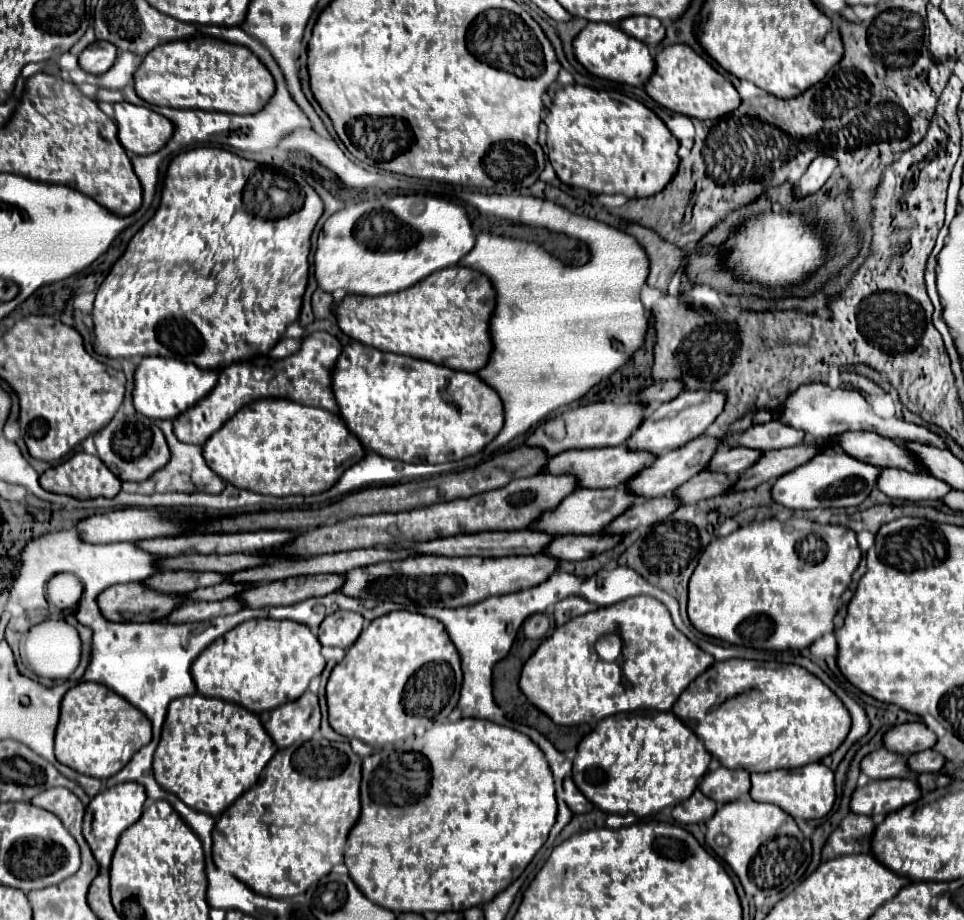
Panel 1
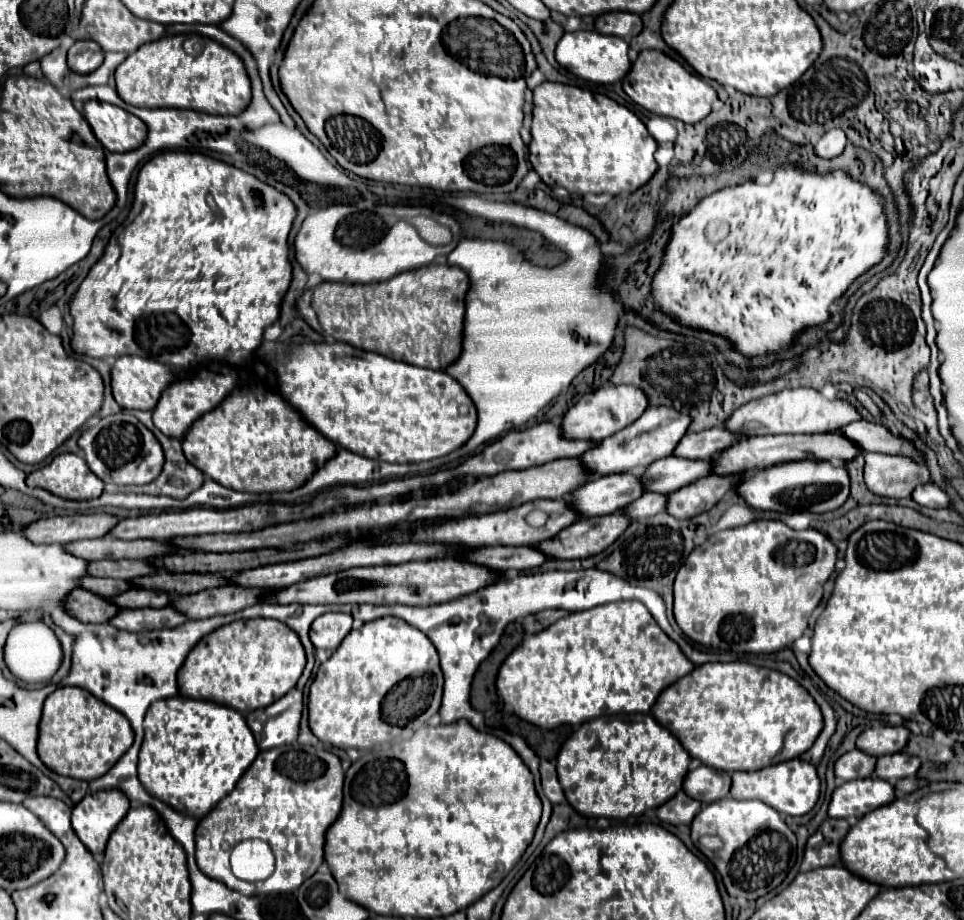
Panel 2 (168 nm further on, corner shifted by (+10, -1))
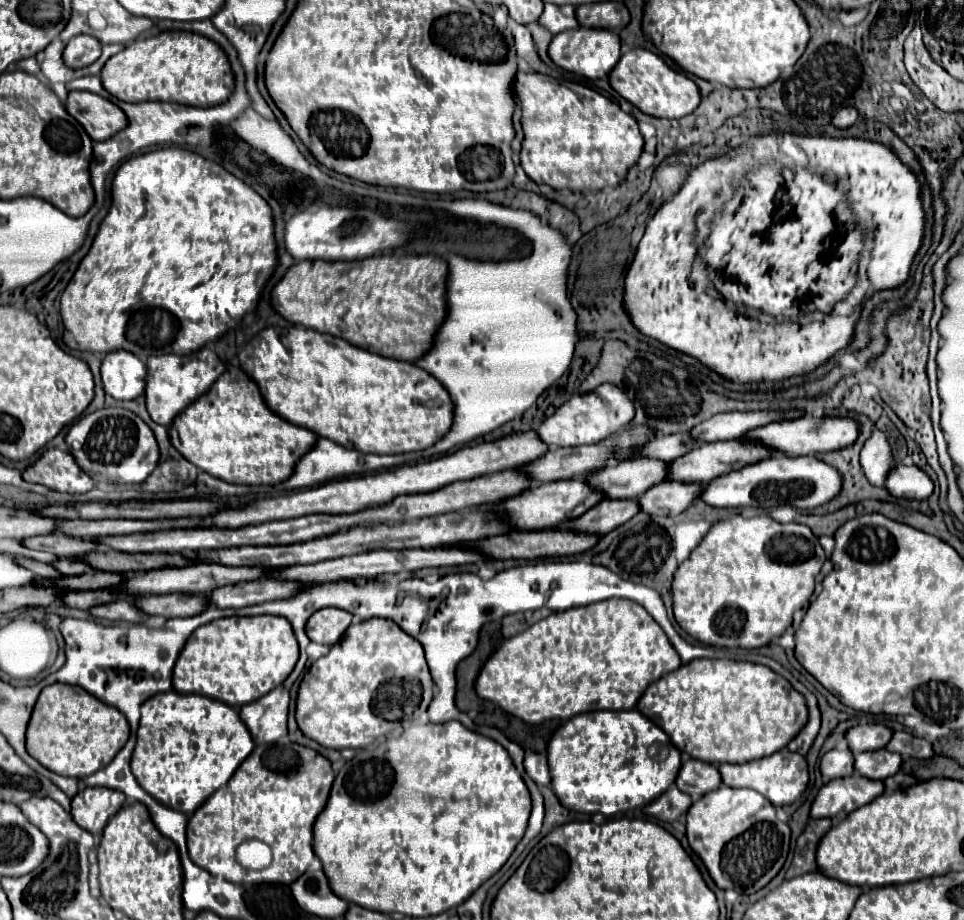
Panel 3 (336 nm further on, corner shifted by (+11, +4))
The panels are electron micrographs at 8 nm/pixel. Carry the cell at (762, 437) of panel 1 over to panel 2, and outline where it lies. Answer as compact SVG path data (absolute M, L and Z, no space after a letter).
M713 427L701 433L691 433L685 435L677 449L673 451L675 457L689 457L689 459L701 459L701 457L717 457L723 449L733 445L735 441L745 439L743 435L735 435L725 431L723 427Z

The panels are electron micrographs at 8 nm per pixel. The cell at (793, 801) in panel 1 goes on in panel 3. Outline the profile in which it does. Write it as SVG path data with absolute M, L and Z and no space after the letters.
M784 748L772 756L754 760L754 762L746 762L746 764L722 764L718 770L720 770L722 782L726 786L752 788L752 790L760 792L762 796L766 796L774 806L786 806L786 804L796 802L808 788L808 780L810 780L806 758L796 752L788 752L788 748Z

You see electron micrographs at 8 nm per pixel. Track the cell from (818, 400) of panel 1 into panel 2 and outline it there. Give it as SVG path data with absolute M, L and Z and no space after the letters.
M787 389L775 395L761 397L757 401L749 401L747 405L733 411L733 415L725 421L725 429L731 433L745 433L745 437L753 435L781 435L781 433L829 433L841 429L851 421L859 421L861 415L853 405L841 399L825 399L815 389Z

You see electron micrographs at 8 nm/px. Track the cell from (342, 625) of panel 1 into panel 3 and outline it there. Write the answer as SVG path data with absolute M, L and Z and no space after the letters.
M322 608L314 612L306 624L306 634L318 644L336 644L352 622L352 614L340 608Z

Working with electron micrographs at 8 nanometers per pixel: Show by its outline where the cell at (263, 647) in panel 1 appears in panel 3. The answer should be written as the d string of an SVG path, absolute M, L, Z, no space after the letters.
M232 616L194 630L180 652L172 686L176 692L212 696L240 708L280 686L298 662L298 642L282 616Z

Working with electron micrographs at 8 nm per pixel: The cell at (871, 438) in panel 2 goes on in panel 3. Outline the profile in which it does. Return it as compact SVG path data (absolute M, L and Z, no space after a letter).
M804 416L800 420L790 420L790 422L776 422L758 430L752 430L746 434L746 438L756 440L756 442L764 442L766 446L780 450L782 454L788 456L804 456L810 452L830 452L830 450L840 450L846 448L848 444L852 444L860 434L860 424L854 418L840 418L840 416L822 416L822 418L814 418L814 416Z

